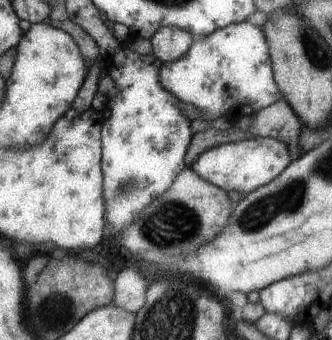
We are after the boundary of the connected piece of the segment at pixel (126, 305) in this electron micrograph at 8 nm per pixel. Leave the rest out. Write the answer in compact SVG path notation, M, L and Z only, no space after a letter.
M126 268L115 279L115 300L118 308L128 312L138 312L144 306L146 296L146 280L136 268Z

